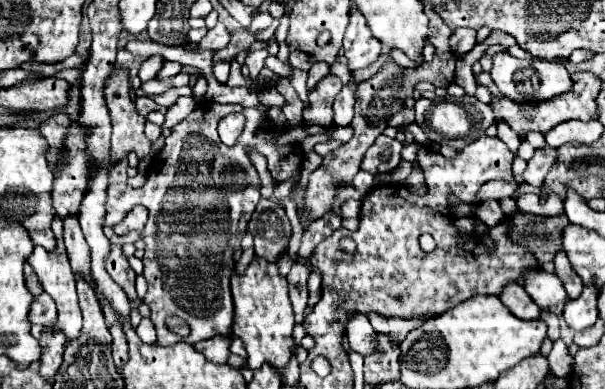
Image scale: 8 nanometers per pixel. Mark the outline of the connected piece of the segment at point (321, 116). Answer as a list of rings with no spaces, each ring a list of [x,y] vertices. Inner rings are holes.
[[[334,74],[324,76],[312,90],[308,90],[308,106],[302,112],[302,122],[316,124],[322,128],[332,126],[332,102],[342,90],[340,78]]]

